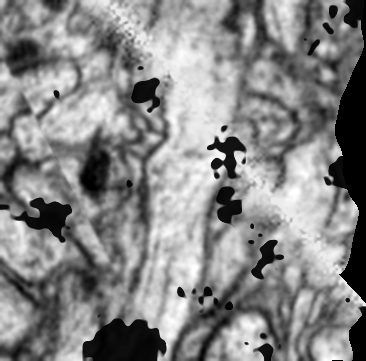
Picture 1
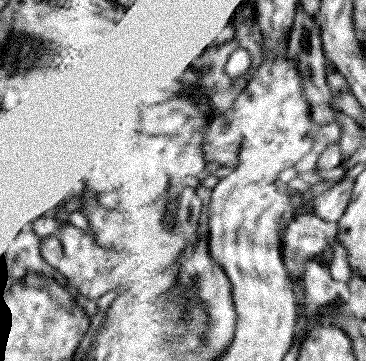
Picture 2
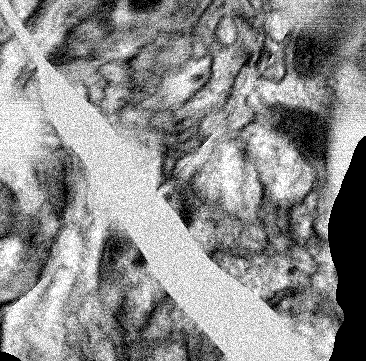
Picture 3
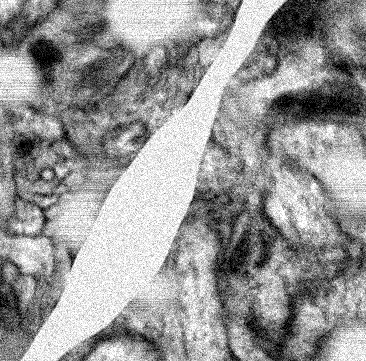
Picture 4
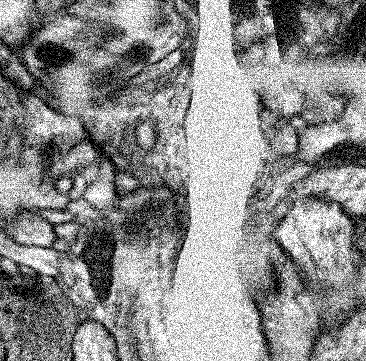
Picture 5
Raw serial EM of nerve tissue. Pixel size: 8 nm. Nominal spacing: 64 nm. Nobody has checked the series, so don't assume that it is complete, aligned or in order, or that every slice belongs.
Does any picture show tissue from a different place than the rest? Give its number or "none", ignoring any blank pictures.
none

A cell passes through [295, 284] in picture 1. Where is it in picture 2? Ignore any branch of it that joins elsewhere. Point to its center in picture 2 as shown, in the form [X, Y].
[340, 272]

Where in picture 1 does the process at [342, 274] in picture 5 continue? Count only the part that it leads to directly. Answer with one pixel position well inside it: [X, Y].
[73, 119]

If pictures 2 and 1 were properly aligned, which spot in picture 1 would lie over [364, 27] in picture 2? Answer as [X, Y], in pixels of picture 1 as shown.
[318, 4]

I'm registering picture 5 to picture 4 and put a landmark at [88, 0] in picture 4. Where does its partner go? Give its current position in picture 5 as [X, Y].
[104, 8]

